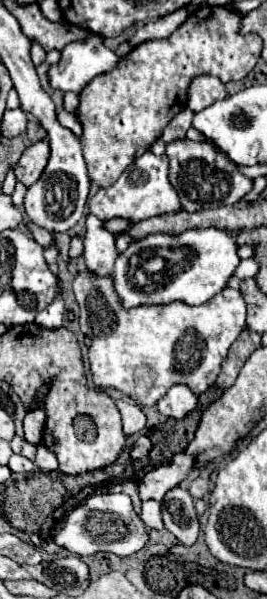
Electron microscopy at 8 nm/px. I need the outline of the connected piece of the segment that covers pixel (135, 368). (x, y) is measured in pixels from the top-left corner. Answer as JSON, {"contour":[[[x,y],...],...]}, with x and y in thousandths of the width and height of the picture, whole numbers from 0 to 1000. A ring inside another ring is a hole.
{"contour":[[[300,456],[277,466],[277,492],[300,509],[300,549],[345,569],[330,586],[345,636],[360,639],[360,646],[434,649],[479,659],[487,666],[517,669],[524,676],[584,676],[592,666],[644,643],[667,639],[712,646],[734,659],[764,656],[816,633],[854,579],[891,566],[891,559],[921,546],[921,506],[891,482],[831,482],[831,489],[734,513],[689,506],[629,506],[464,516],[427,489],[427,469],[412,462]]]}

